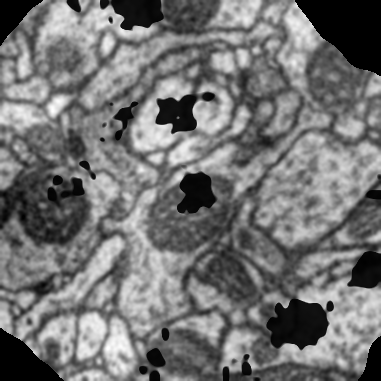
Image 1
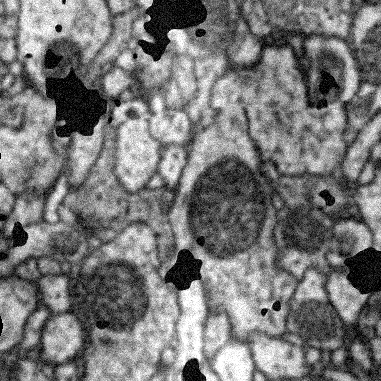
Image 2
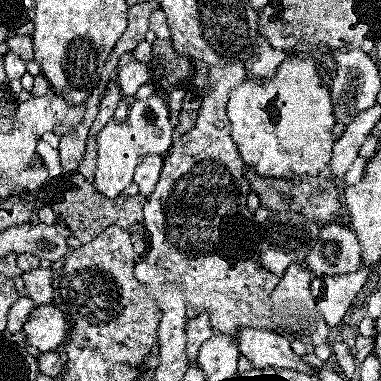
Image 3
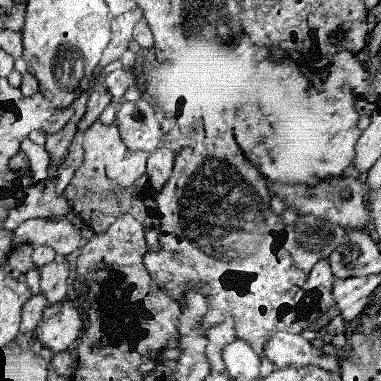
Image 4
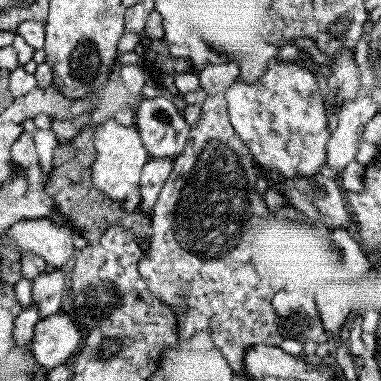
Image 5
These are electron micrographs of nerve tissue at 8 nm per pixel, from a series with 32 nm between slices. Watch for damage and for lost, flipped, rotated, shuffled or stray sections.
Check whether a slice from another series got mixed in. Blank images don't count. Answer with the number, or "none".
none

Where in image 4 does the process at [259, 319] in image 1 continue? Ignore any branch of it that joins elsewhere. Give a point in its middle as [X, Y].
[358, 258]

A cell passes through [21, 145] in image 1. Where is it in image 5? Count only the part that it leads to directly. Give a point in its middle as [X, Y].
[32, 267]

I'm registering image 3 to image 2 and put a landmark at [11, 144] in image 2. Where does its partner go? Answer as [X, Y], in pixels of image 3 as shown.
[3, 151]

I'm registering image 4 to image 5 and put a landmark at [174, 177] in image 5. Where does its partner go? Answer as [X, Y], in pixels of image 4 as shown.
[175, 175]

